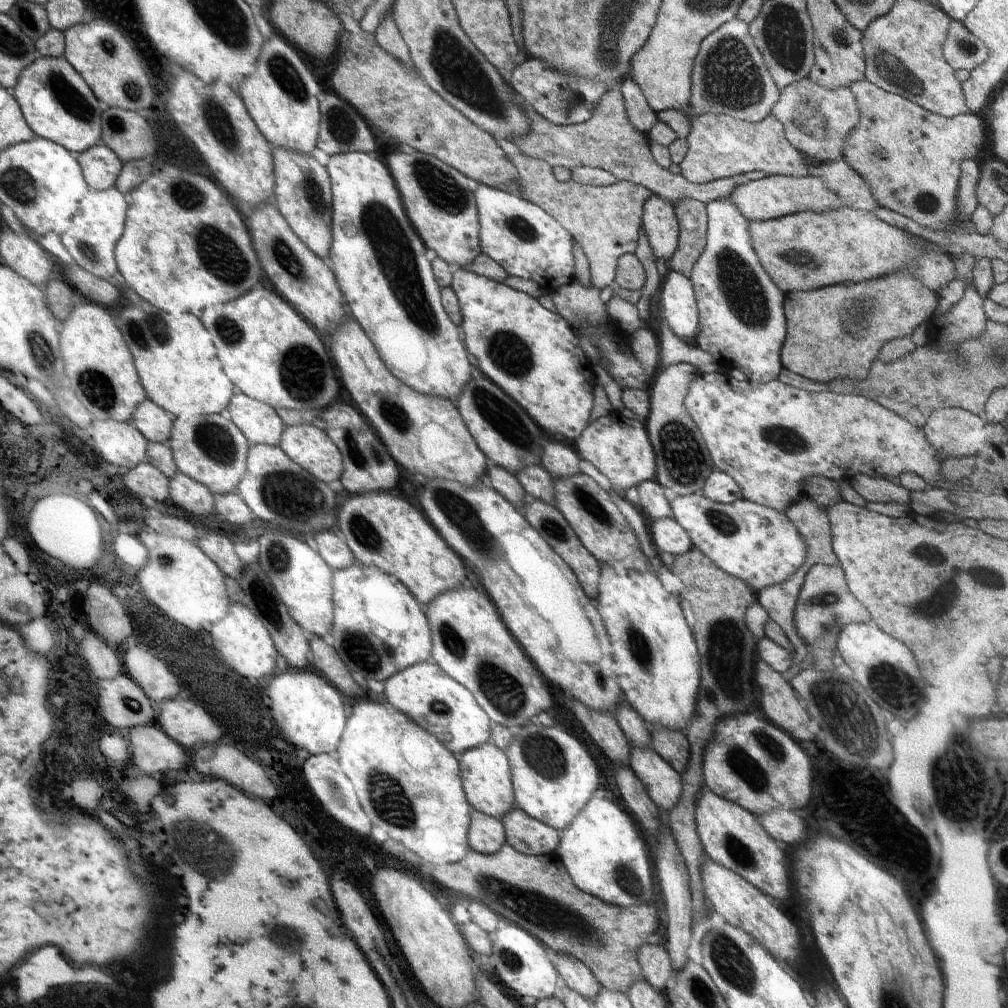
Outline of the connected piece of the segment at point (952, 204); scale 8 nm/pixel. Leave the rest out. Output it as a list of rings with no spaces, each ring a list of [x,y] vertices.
[[[863,79],[856,83],[849,85],[849,90],[852,92],[857,108],[859,110],[859,120],[856,127],[847,135],[845,146],[843,149],[844,160],[865,182],[871,189],[871,194],[875,197],[876,203],[883,208],[892,210],[901,216],[907,217],[909,220],[920,224],[923,228],[928,228],[932,231],[951,231],[954,233],[978,233],[976,232],[973,223],[970,219],[963,219],[959,216],[957,193],[959,188],[959,179],[961,176],[961,163],[965,159],[975,159],[980,154],[982,147],[985,144],[985,133],[983,128],[983,120],[979,115],[973,113],[960,114],[954,117],[944,117],[926,111],[924,108],[917,106],[915,103],[908,101],[902,96],[885,92],[878,86],[871,84],[869,81]]]

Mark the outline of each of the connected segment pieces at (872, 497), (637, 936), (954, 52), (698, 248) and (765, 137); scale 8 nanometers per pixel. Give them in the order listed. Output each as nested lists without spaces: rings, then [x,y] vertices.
[[[856,474],[848,481],[866,502],[897,503],[906,509],[911,509],[911,492],[902,485],[897,486],[886,478],[868,477],[864,474]]]
[[[508,843],[492,856],[484,856],[470,849],[464,860],[456,864],[434,866],[430,876],[442,886],[446,884],[456,892],[476,898],[475,900],[485,904],[492,912],[503,917],[505,922],[516,923],[553,951],[574,956],[608,991],[618,991],[627,996],[631,985],[644,979],[637,953],[647,944],[646,937],[652,925],[652,903],[640,900],[640,904],[632,907],[618,907],[580,891],[555,853],[548,856],[526,856]]]
[[[951,20],[943,41],[944,61],[954,70],[964,69],[969,73],[983,64],[988,57],[986,46],[975,38],[962,23]]]
[[[685,199],[673,206],[679,225],[679,246],[668,267],[691,278],[694,264],[705,250],[707,211],[704,205],[693,199]]]
[[[704,113],[702,115],[690,115],[689,124],[691,130],[686,138],[688,151],[679,168],[681,176],[684,176],[690,183],[702,185],[729,177],[745,177],[747,172],[752,171],[762,171],[768,173],[768,175],[785,175],[788,177],[813,175],[812,168],[806,162],[806,155],[793,148],[792,144],[789,144],[785,136],[784,126],[772,114],[761,122],[752,123],[731,118],[729,115]]]

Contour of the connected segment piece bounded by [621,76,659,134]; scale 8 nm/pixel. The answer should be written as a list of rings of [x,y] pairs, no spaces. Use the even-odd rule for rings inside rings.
[[[632,76],[621,82],[621,92],[630,123],[639,132],[647,134],[659,122],[657,113],[652,111]]]

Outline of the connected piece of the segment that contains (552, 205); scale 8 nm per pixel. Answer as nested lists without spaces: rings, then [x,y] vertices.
[[[521,153],[518,156],[507,156],[507,160],[517,171],[520,198],[542,208],[580,244],[590,263],[592,286],[600,292],[613,285],[619,258],[637,250],[643,224],[643,205],[653,193],[629,181],[617,181],[604,187],[592,187],[573,181],[562,183],[556,180],[553,168],[542,160]]]

